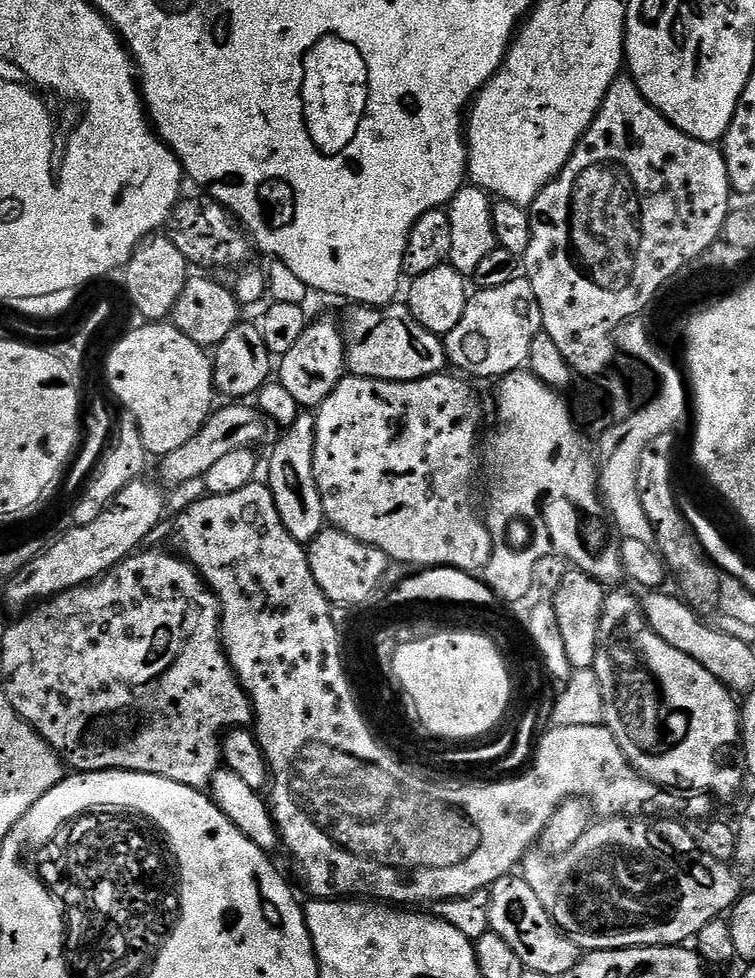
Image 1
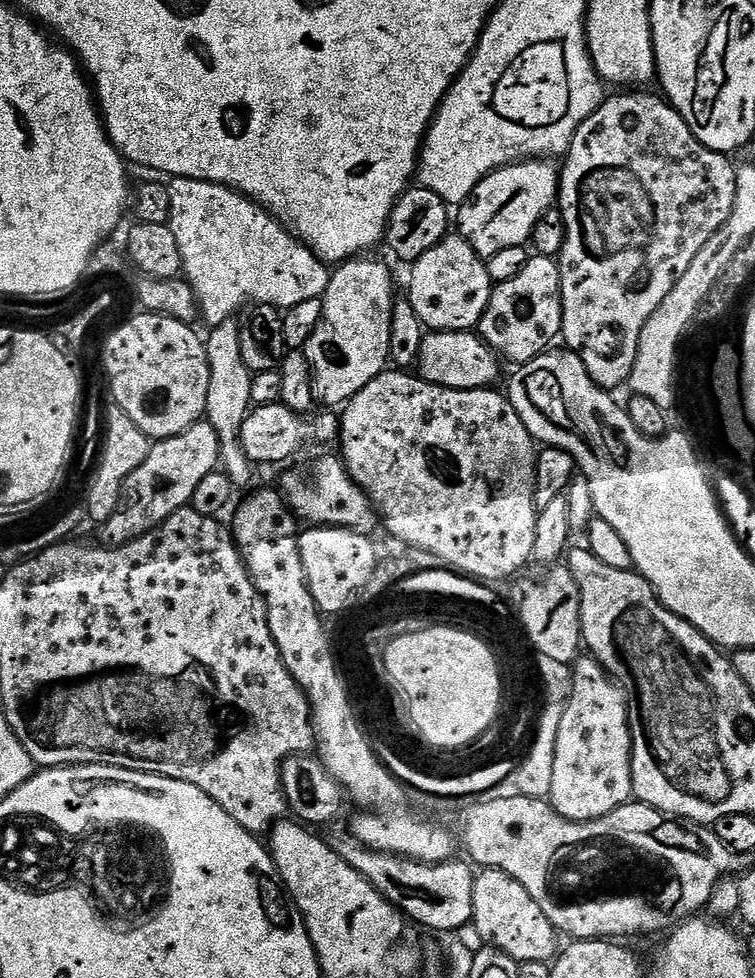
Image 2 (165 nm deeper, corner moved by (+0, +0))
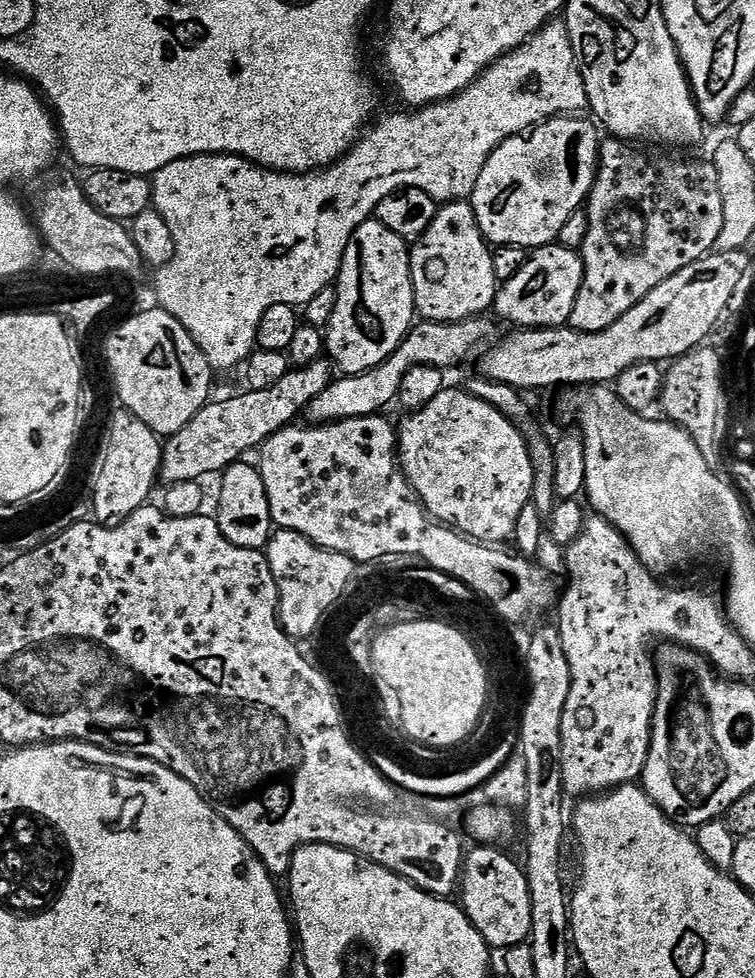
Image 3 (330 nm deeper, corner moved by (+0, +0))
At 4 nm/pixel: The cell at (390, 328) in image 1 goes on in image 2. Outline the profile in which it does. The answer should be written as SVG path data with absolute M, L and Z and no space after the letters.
M429 331L420 343L418 375L421 380L428 380L443 388L474 390L495 385L495 380L500 376L500 364L502 365L501 357L497 356L475 331Z

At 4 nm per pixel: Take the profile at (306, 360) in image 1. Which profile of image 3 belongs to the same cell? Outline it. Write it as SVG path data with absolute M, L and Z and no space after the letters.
M380 220L366 221L354 230L346 246L334 287L336 305L334 318L330 318L326 329L326 356L337 373L357 376L386 362L414 327L418 313L414 302L409 241L398 238L394 230L386 230Z

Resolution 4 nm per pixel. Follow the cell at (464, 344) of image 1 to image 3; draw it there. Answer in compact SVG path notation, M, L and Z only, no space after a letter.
M575 248L535 249L514 278L499 285L494 312L517 329L563 328L568 324L584 277L584 257Z

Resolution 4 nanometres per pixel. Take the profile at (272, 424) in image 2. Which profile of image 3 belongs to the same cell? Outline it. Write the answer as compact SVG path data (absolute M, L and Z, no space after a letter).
M479 319L462 320L458 324L434 324L431 322L420 322L413 327L408 333L398 350L394 354L390 354L390 358L386 358L386 362L382 362L378 366L374 366L369 372L363 372L357 376L341 375L339 378L333 379L330 386L326 386L326 390L322 390L322 394L318 394L318 398L314 398L314 402L310 402L310 406L306 410L307 423L315 426L318 424L333 424L339 420L346 418L366 418L367 416L375 416L385 411L384 407L388 403L395 401L400 395L400 387L402 386L402 378L406 378L406 370L411 368L439 368L441 370L449 370L455 364L460 364L468 356L468 351L479 342L484 336L484 328L480 325Z

